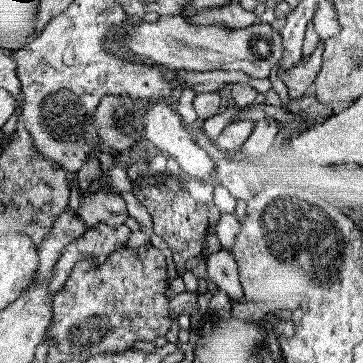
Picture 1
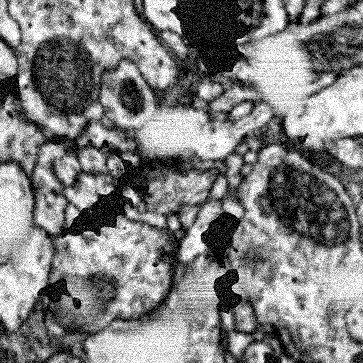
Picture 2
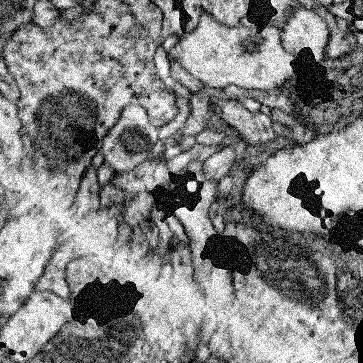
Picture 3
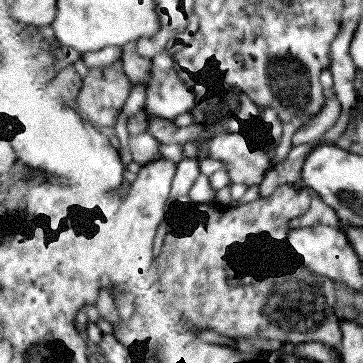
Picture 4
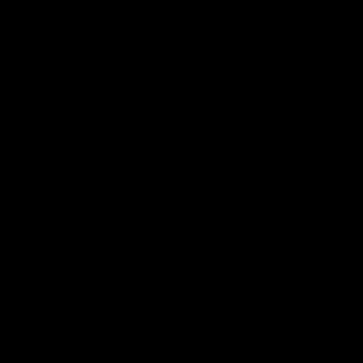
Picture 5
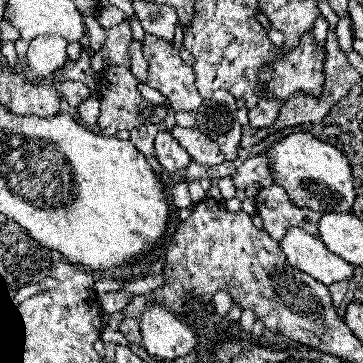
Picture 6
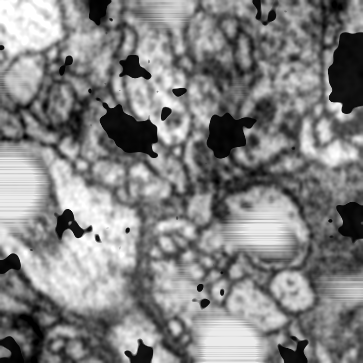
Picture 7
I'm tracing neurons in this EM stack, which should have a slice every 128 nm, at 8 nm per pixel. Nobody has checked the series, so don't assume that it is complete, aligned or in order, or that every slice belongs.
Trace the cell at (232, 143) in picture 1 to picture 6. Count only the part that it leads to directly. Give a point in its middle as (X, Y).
(168, 153)

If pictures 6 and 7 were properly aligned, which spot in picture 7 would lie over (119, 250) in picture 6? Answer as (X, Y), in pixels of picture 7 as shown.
(74, 271)

